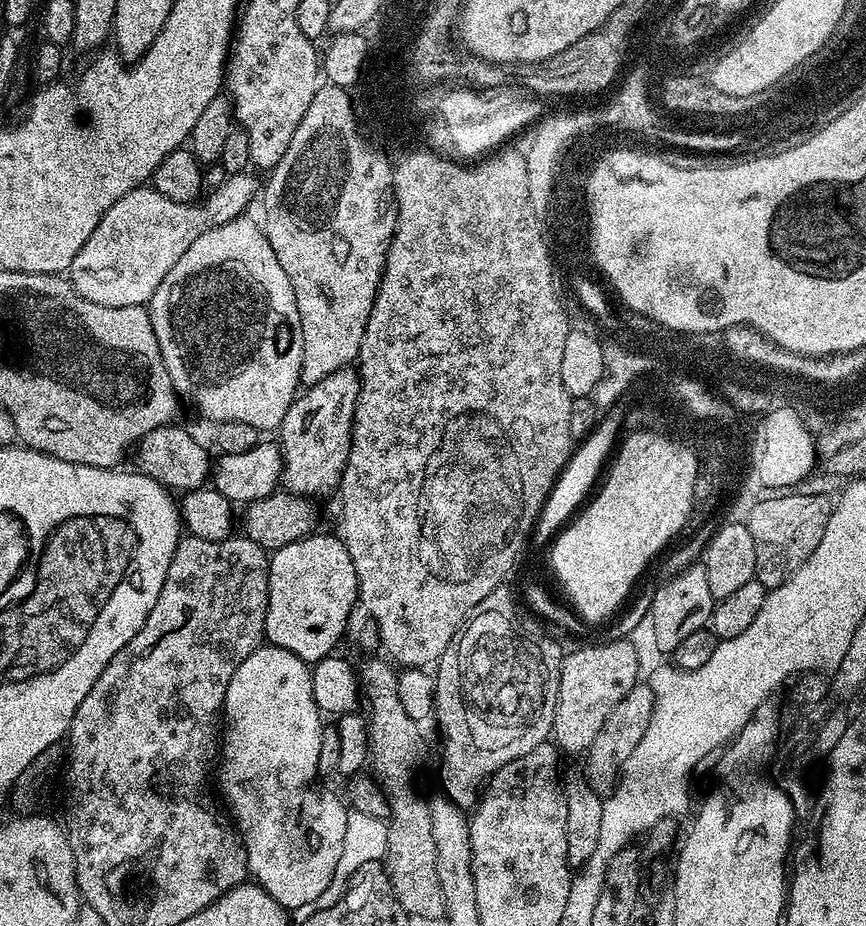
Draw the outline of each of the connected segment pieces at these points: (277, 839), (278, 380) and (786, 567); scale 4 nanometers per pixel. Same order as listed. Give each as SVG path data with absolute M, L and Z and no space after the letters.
M271 646L254 650L254 654L234 670L234 678L230 678L223 715L226 727L218 756L221 760L220 792L228 799L227 811L244 844L251 879L286 909L306 906L306 902L317 900L334 878L338 858L342 858L342 841L346 839L349 814L341 797L340 801L334 793L316 785L318 746L322 746L324 728L320 724L320 707L314 702L309 665L290 654L290 650Z
M239 218L228 222L224 226L215 226L212 230L206 230L200 238L195 239L195 241L191 243L190 248L186 250L186 254L175 263L174 268L166 274L166 278L162 279L162 284L158 286L153 296L149 298L146 307L150 314L150 326L154 326L154 338L158 338L158 346L160 347L160 353L162 354L162 362L166 366L166 374L170 374L170 382L172 383L172 388L176 391L177 397L183 398L185 401L188 399L206 419L212 420L211 422L233 420L234 422L246 422L250 426L257 428L257 430L265 430L264 428L272 428L272 430L276 430L280 427L280 420L286 418L286 410L290 410L293 400L295 400L298 395L298 387L296 388L296 384L299 385L301 383L302 326L300 325L300 319L298 318L298 306L296 305L296 299L294 298L294 286L290 286L290 278L286 278L286 270L282 270L282 266L278 262L278 258L270 246L270 242L264 237L263 227L256 226L256 229L252 232L251 226L248 225L245 220L246 219L244 218Z
M800 490L789 491L785 500L772 500L771 503L764 503L756 508L748 524L750 534L754 537L754 554L756 555L756 575L755 580L762 582L762 586L769 590L782 586L814 554L814 546L822 542L822 534L826 534L826 522L830 522L833 501L827 500L824 496L819 496L816 492L798 492Z

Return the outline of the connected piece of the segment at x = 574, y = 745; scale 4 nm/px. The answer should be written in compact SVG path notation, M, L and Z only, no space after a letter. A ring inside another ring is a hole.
M609 639L609 644L588 644L585 648L569 651L562 662L562 674L558 682L558 706L552 723L551 739L561 753L587 753L598 738L602 722L626 698L628 691L641 679L640 656L631 639Z

